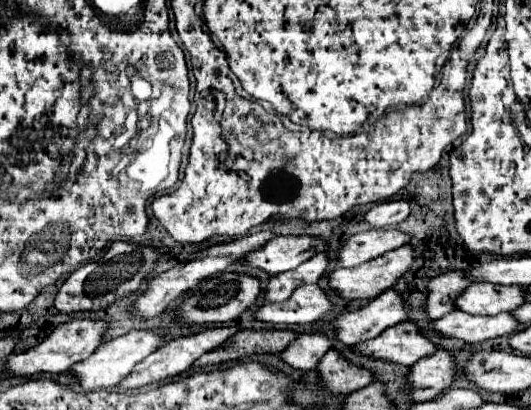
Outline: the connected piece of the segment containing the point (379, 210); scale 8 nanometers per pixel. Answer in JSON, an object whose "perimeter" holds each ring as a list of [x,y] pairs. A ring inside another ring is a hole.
{"perimeter":[[[391,200],[391,202],[375,204],[365,214],[365,220],[373,228],[385,228],[385,226],[395,226],[403,222],[407,216],[409,216],[409,204],[405,200]]]}

